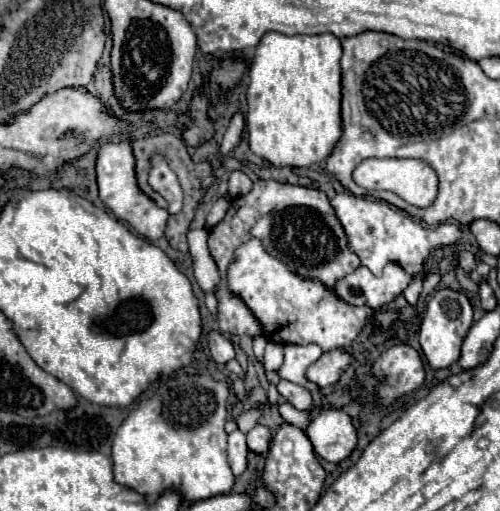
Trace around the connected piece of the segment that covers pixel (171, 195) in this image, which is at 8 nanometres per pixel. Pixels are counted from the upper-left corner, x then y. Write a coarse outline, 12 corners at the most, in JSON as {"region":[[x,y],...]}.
{"region":[[153,156],[149,184],[167,200],[169,214],[183,204],[177,176]]}

